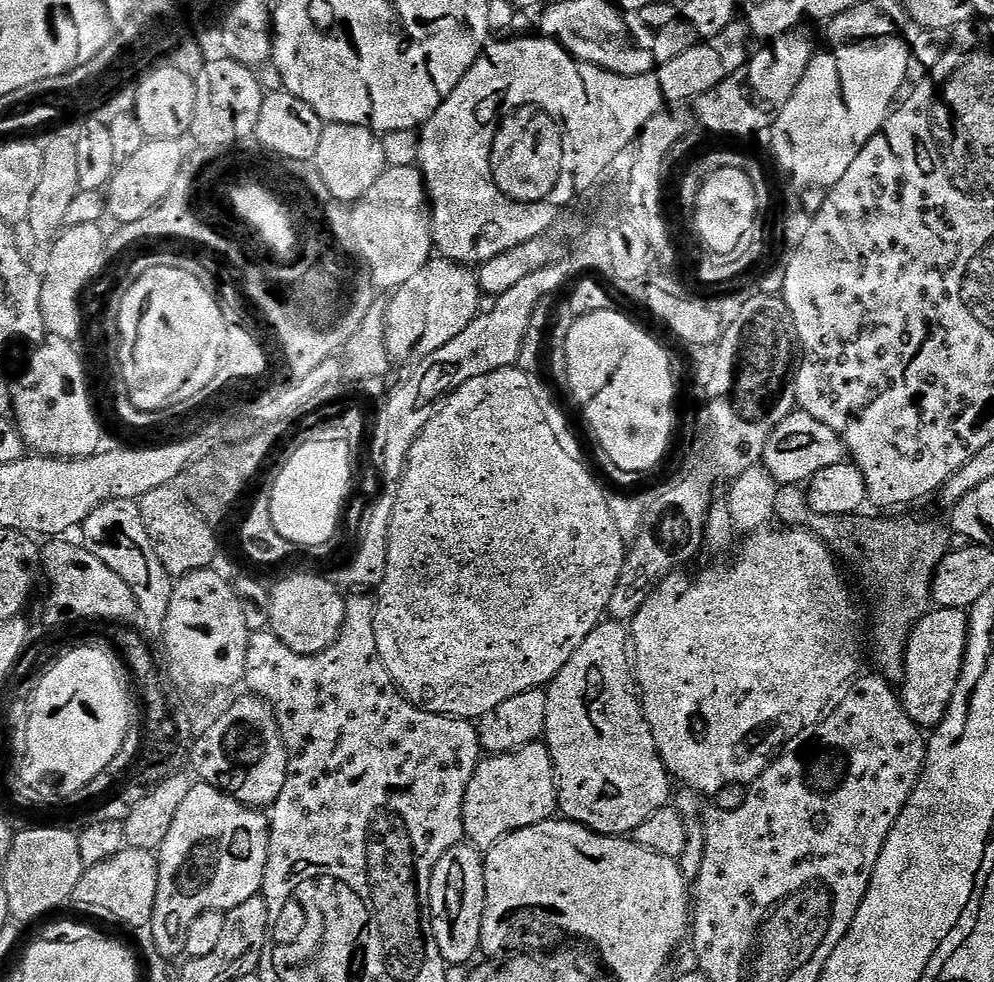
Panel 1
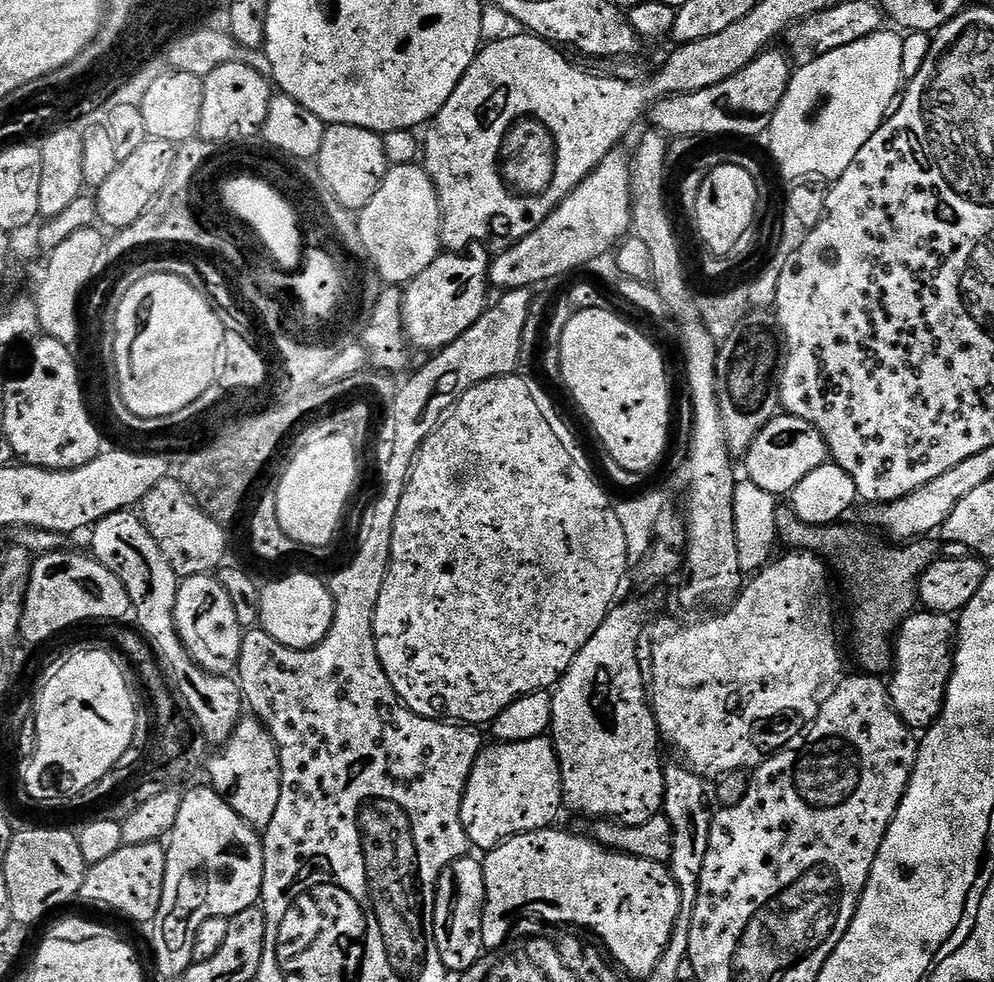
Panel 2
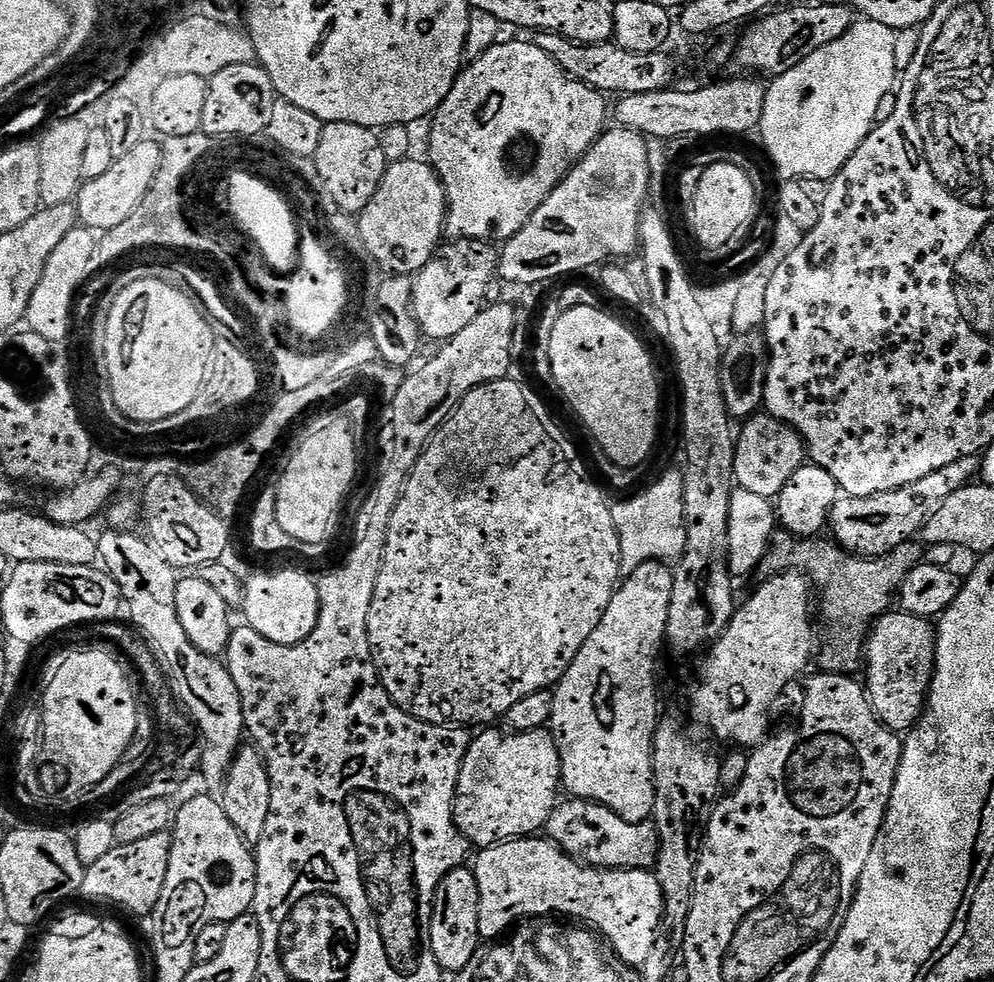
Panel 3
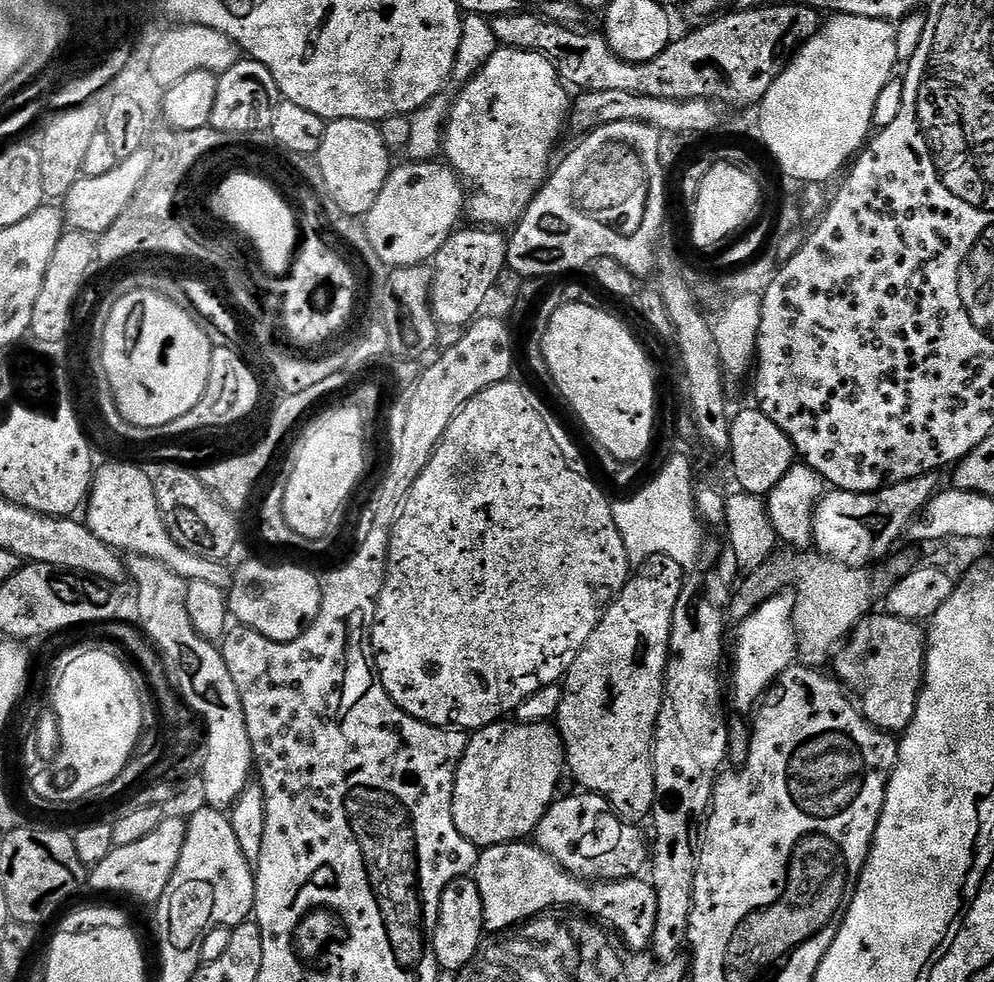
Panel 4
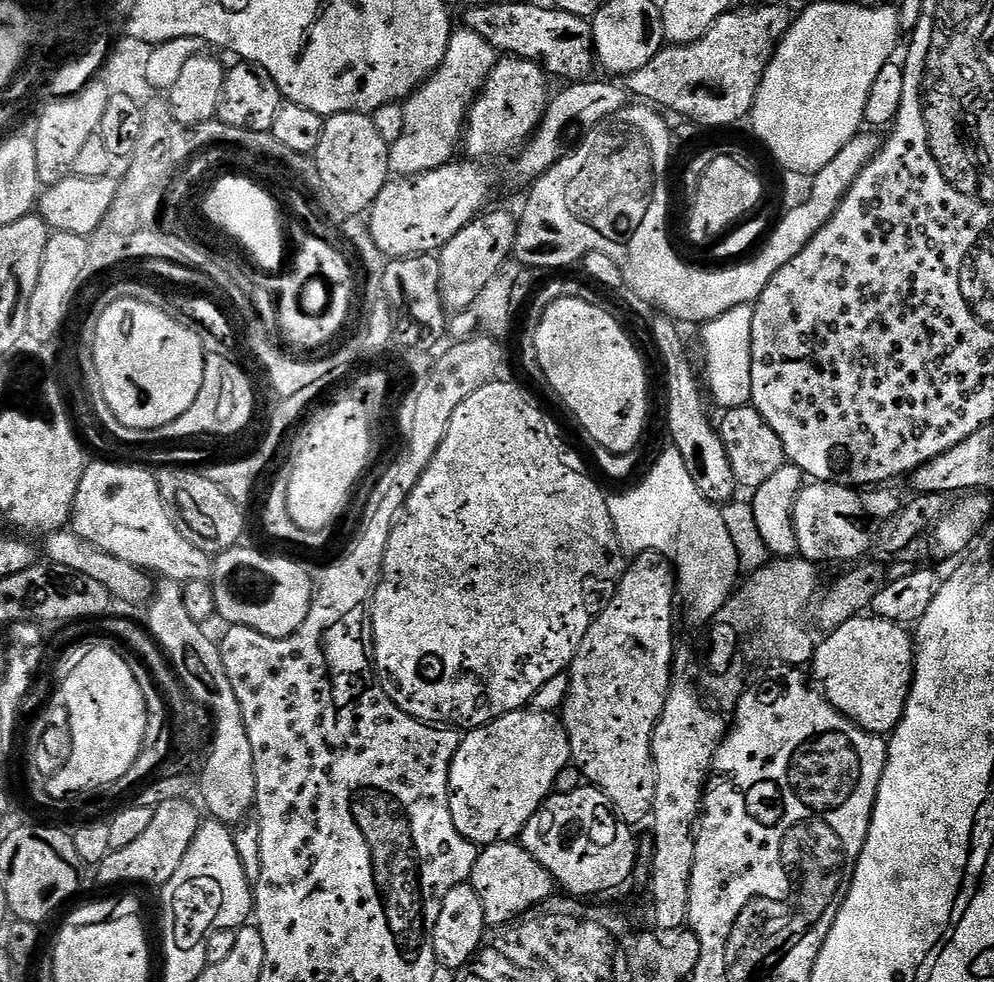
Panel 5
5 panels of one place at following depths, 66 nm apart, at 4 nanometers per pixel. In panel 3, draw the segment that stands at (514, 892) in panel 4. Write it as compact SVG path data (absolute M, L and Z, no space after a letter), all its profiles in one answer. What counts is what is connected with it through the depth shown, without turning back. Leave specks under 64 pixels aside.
M540 838L506 840L503 844L494 844L491 848L483 849L483 851L479 853L480 857L477 858L476 864L474 863L474 871L476 873L476 881L478 882L478 890L480 891L481 937L488 942L499 941L501 937L507 933L504 931L506 931L515 920L524 920L527 916L544 916L540 918L568 918L564 916L573 916L573 918L576 919L573 921L583 922L585 925L595 929L595 931L610 945L611 951L615 952L625 964L643 966L649 963L649 961L653 959L652 951L656 948L656 939L661 939L662 925L665 923L664 890L660 885L660 879L657 878L655 871L646 868L594 868L591 864L585 864L574 859L570 854L563 852L553 840L547 838L541 838L541 840L536 839Z

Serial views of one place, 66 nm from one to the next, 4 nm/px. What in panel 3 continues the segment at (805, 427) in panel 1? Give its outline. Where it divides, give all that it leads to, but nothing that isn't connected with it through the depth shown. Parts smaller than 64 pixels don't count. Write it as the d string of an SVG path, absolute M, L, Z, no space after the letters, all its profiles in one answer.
M757 414L739 429L734 462L735 483L769 498L779 497L790 478L806 463L806 443L796 429L767 414Z

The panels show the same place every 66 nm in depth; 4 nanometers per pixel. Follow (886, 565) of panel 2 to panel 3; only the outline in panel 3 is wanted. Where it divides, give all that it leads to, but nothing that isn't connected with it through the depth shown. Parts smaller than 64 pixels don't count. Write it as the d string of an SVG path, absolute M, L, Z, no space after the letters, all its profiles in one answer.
M784 530L773 539L772 547L764 556L763 571L779 574L799 570L809 577L820 576L824 587L824 624L828 627L828 645L819 649L818 664L828 674L852 674L862 664L866 641L873 624L889 611L894 604L892 580L881 561L847 552L835 539L793 536Z

